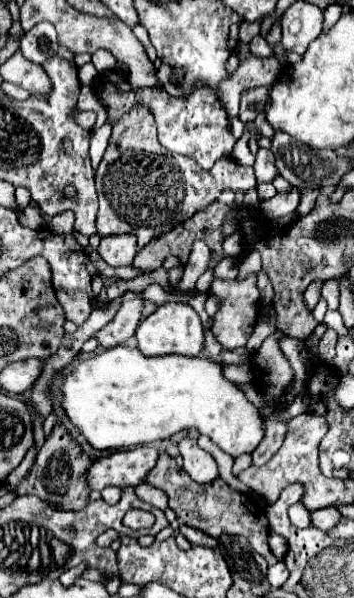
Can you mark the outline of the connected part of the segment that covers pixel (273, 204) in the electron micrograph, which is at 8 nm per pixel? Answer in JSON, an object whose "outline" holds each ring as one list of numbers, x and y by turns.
{"outline":[[292,189,290,193,284,193,284,195,278,193,276,197,262,201,260,209,262,209,262,213,266,213,268,219,274,219,280,215,292,213,298,207,298,201,300,201,300,193,298,193,298,189]]}

